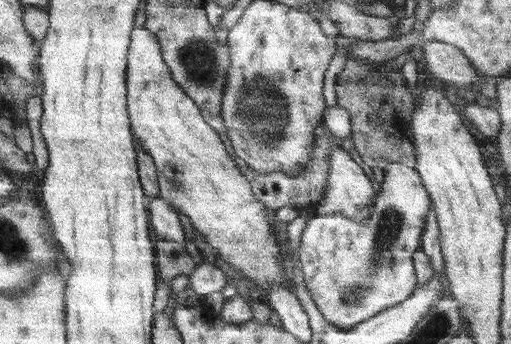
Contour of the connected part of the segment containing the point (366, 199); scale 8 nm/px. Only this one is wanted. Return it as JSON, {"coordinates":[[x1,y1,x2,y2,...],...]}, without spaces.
{"coordinates":[[338,142,338,146,330,152,330,174,328,174,328,186,325,196,318,202,315,209,319,215,344,214,348,220,366,222,372,216,376,191,372,187,370,177,364,173,364,169,346,153]]}

